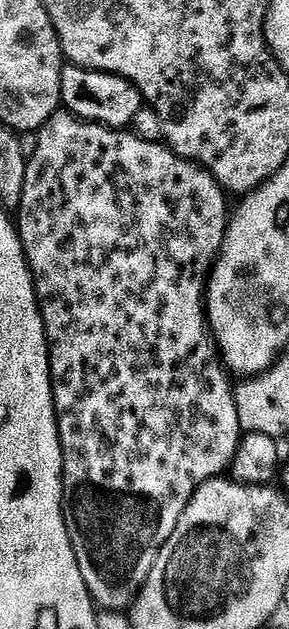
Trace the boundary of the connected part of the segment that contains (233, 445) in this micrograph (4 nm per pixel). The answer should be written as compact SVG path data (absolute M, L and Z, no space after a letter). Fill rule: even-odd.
M63 108L56 111L56 113L50 116L50 120L41 130L35 135L36 147L31 147L30 153L28 154L28 167L26 168L26 184L22 184L22 200L18 207L18 229L20 232L20 243L24 245L24 255L28 258L28 266L32 269L32 281L36 283L36 299L40 301L40 315L44 318L44 331L48 333L48 344L50 347L50 357L52 360L52 399L56 405L56 423L58 424L58 432L60 433L60 443L62 444L62 452L64 453L64 519L66 520L66 528L68 529L68 535L72 541L72 547L76 549L76 559L78 560L78 568L82 572L82 580L86 580L86 588L92 593L92 601L101 611L104 612L124 612L129 609L131 603L128 600L128 596L114 596L114 594L122 594L124 588L112 588L116 586L114 582L132 566L136 554L140 552L142 546L146 546L152 538L156 540L156 544L166 544L166 540L170 540L170 532L174 532L174 528L178 524L178 520L182 516L182 512L186 508L186 504L194 496L196 490L190 490L192 482L197 482L200 486L204 482L209 482L212 478L219 478L231 467L232 462L235 460L236 450L239 448L240 441L242 439L242 431L238 420L238 409L235 407L235 396L234 382L230 377L229 371L226 369L222 361L222 353L220 347L216 345L215 339L212 337L209 331L208 316L206 313L206 274L200 269L203 268L204 262L200 257L211 259L213 255L219 251L223 241L224 232L228 228L228 220L230 217L230 205L228 206L229 199L226 197L226 191L221 188L216 179L213 178L212 173L209 170L204 170L197 162L191 162L186 160L182 156L178 156L167 146L163 141L151 142L150 140L142 140L136 134L129 132L127 129L112 130L108 126L99 126L97 122L85 122L82 118L77 118L75 114L71 114L68 110ZM160 338L184 338L184 342L188 342L188 338L192 338L192 342L196 342L196 338L202 338L200 344L192 350L190 356L198 356L198 350L206 350L208 356L202 358L202 366L200 370L194 372L194 378L172 378L172 390L164 392L162 396L162 390L160 390ZM166 398L166 450L172 448L176 450L172 454L172 458L180 458L180 460L172 460L172 462L182 462L182 464L188 464L188 470L190 472L196 472L194 478L192 474L184 474L184 470L160 470L160 400Z

